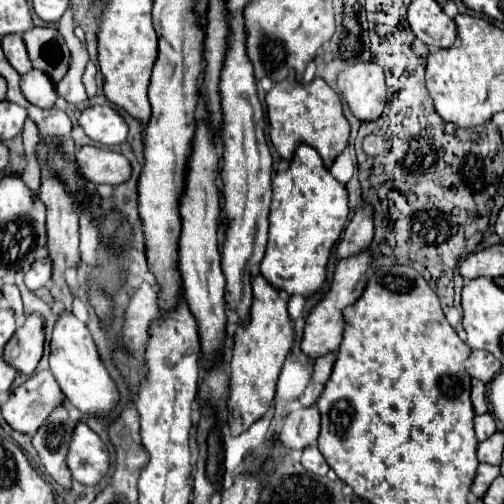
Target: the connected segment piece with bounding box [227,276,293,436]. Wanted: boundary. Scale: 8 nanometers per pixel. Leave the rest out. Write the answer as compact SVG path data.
M253 276L253 306L251 322L235 332L233 358L231 358L231 398L229 398L229 430L239 436L251 428L271 406L275 398L275 384L293 344L293 324L287 314L287 300L273 290L263 276Z

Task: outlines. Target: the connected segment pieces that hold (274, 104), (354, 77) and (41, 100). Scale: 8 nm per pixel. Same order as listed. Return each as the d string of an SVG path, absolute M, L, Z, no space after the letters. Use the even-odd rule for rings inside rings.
M289 74L287 80L277 82L277 84L271 88L271 92L267 94L265 102L267 102L267 112L269 112L269 138L271 138L275 150L279 152L279 156L281 156L283 160L293 160L293 154L295 154L297 146L299 146L299 144L307 144L307 146L315 148L315 150L319 152L319 156L323 158L323 164L325 164L327 168L331 168L333 160L347 148L347 144L349 144L349 122L347 122L347 118L343 116L343 104L341 104L341 100L339 100L337 92L331 90L331 88L325 84L325 80L315 78L315 80L309 82L307 86L301 86L301 84L299 84L295 78L291 78L291 74Z
M375 62L351 66L337 76L337 86L357 120L369 122L381 116L387 94L381 66Z
M31 70L29 74L21 76L21 92L33 106L39 106L39 108L53 108L57 100L53 82L41 70Z

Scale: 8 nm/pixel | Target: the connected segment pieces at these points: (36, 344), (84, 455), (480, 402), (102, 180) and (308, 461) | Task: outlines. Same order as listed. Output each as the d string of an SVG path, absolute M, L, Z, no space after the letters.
M39 314L27 316L25 324L15 330L11 340L5 344L3 358L19 372L33 374L37 368L45 346L45 330L43 330L43 318Z
M79 422L73 432L67 466L73 474L73 480L85 486L99 484L109 472L109 450L99 434L95 434L85 422Z
M473 380L471 382L471 402L475 408L475 414L485 414L487 412L487 402L485 402L485 384Z
M83 146L77 154L79 172L95 184L119 186L129 180L131 164L123 154L103 150L97 146Z
M309 446L303 450L303 458L301 458L301 464L313 472L313 474L319 474L319 476L325 476L327 470L329 470L329 464L325 462L325 458L321 456L319 448L317 446Z

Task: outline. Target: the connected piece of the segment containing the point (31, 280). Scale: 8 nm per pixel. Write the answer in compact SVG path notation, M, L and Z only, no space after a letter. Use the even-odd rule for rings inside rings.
M41 258L31 264L31 268L25 274L25 286L29 290L39 290L51 280L51 260Z

